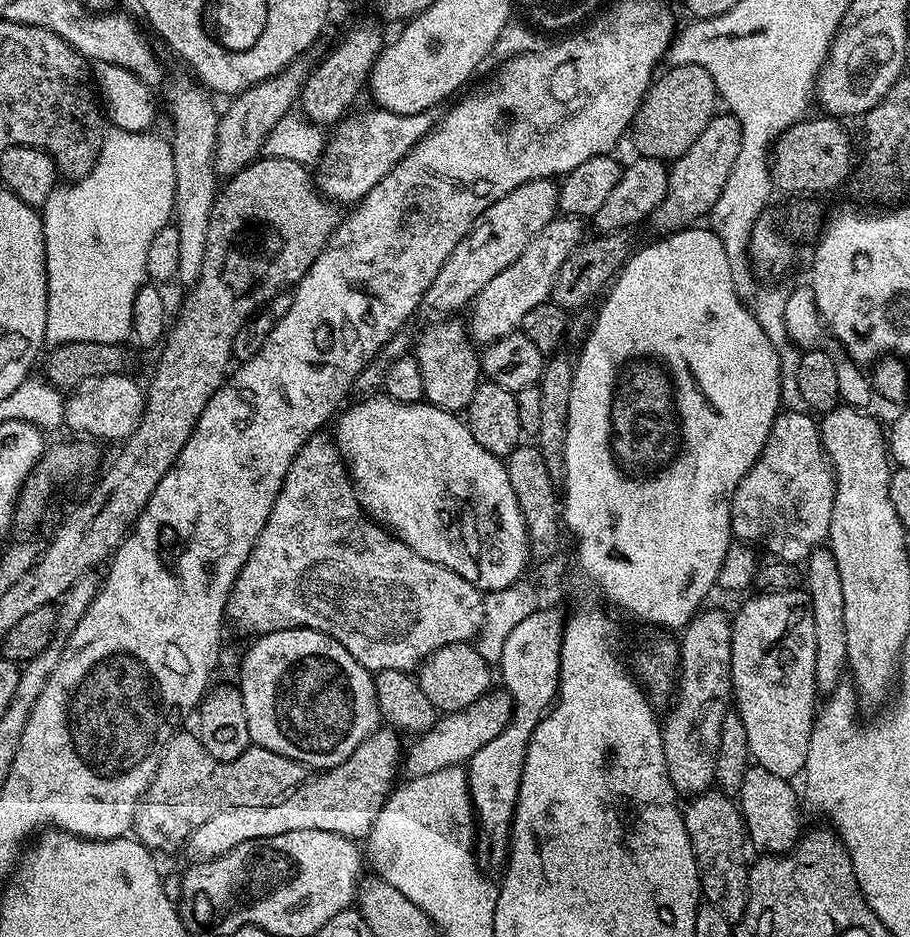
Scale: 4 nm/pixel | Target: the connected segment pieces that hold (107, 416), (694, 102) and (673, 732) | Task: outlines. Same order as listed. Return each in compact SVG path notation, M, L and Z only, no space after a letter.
M117 374L115 376L103 376L94 382L85 382L71 393L72 397L64 400L64 424L72 427L76 432L85 432L85 437L100 440L116 440L123 442L128 439L128 435L138 426L146 411L146 392L128 377L128 374Z
M687 64L669 67L667 71L661 71L655 77L652 87L644 95L644 101L632 119L630 140L632 136L640 156L671 162L694 146L698 134L702 134L717 115L718 93L714 78L702 66Z
M708 608L696 613L692 621L683 629L678 643L680 647L680 669L678 687L674 692L676 705L672 708L668 720L663 721L664 753L670 782L677 793L691 798L709 791L716 783L716 763L718 762L718 738L722 738L722 718L730 710L732 695L732 622L729 613L720 608Z

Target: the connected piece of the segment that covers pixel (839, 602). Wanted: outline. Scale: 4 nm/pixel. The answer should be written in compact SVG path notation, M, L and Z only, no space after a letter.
M821 546L808 555L806 591L814 610L814 682L816 691L820 694L831 694L845 679L848 668L846 601L842 598L842 577L838 574L838 562L834 562L831 548Z

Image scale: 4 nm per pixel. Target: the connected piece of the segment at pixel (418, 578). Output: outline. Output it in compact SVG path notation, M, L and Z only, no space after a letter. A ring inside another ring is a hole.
M317 434L309 438L308 443L302 446L300 453L294 458L290 470L284 479L282 490L272 507L270 518L266 518L266 526L262 526L262 534L258 534L258 542L254 542L254 550L250 550L248 560L242 566L238 578L232 587L232 593L228 595L227 619L232 620L244 632L251 634L263 634L265 632L277 632L287 628L313 628L330 638L334 638L362 667L375 674L382 670L398 670L411 673L419 669L421 662L434 650L451 644L462 644L471 641L480 630L481 625L481 601L482 593L474 587L466 578L454 574L454 570L446 570L446 566L438 566L410 550L392 535L387 528L369 518L361 508L356 490L352 486L352 477L348 475L348 465L344 463L339 448L336 447L331 435Z

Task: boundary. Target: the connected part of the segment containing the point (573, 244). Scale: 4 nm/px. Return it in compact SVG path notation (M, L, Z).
M557 215L545 228L538 230L534 238L530 238L518 259L510 262L502 274L494 274L494 278L486 282L470 308L470 336L477 345L487 346L493 340L501 340L503 336L517 331L522 318L526 318L526 310L534 310L534 306L545 303L551 297L554 278L562 262L566 262L566 258L570 258L570 254L585 239L586 233L580 224L583 223L575 216Z

